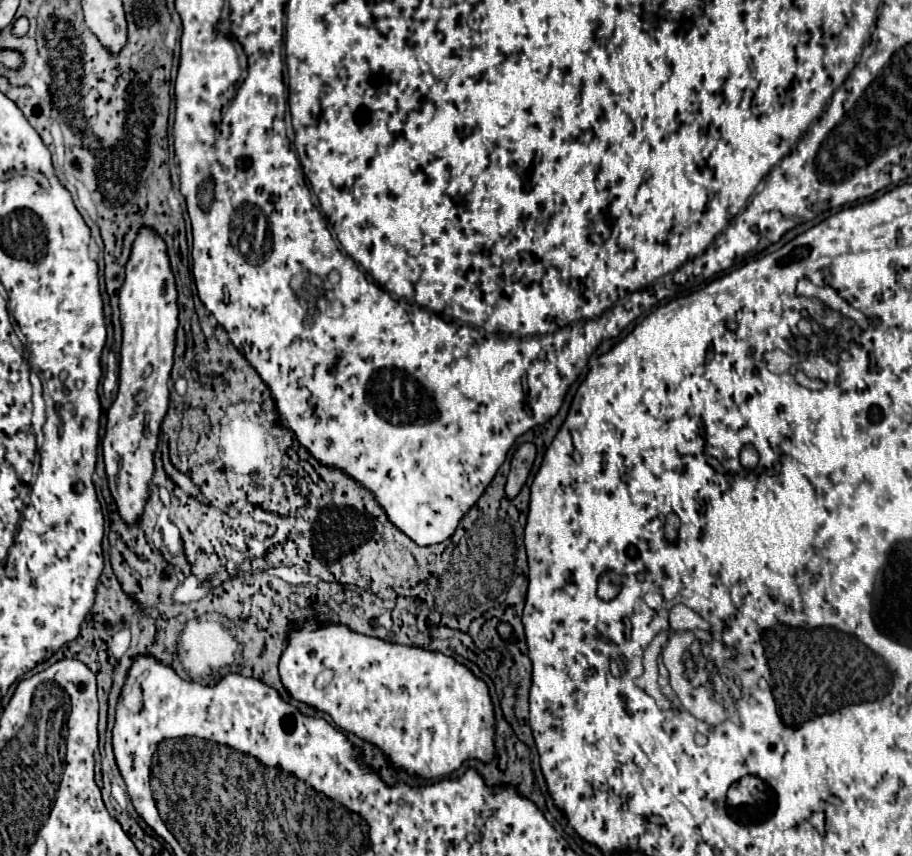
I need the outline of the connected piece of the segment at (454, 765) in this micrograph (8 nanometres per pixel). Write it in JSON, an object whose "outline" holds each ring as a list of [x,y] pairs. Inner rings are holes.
{"outline":[[[306,619],[298,629],[290,629],[278,663],[278,673],[292,699],[330,715],[340,729],[370,741],[388,757],[394,769],[406,771],[412,777],[438,779],[458,771],[468,759],[478,759],[482,763],[494,759],[496,717],[488,685],[466,665],[440,651],[398,645],[356,633],[348,625],[318,625],[316,619]],[[324,671],[332,673],[326,683],[322,675]]]}

